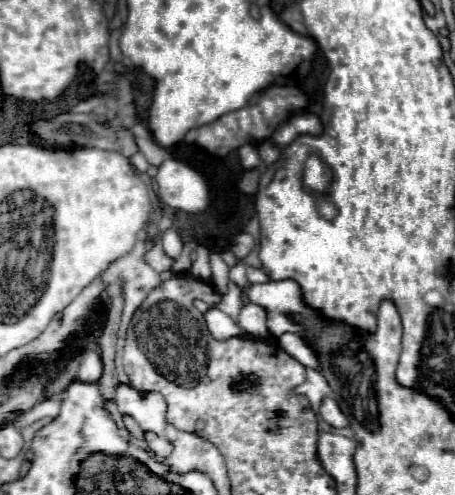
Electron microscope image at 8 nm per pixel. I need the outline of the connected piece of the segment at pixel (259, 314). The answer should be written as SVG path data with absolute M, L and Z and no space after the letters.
M246 303L238 315L238 325L254 337L268 337L268 327L266 327L266 311L254 303Z

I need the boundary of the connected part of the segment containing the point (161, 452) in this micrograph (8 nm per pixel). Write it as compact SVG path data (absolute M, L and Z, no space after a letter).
M144 433L144 439L146 439L148 447L154 451L156 457L166 459L166 457L172 453L172 443L170 443L168 439L158 437L158 435L154 435L154 433Z

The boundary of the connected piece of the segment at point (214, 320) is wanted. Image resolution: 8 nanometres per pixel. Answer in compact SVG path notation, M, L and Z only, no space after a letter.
M212 307L204 314L207 329L213 337L224 341L228 337L234 337L234 335L246 335L228 315Z

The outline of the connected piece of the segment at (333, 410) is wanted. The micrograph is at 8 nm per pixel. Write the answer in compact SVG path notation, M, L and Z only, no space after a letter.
M330 397L322 401L322 405L320 405L320 415L322 415L322 419L324 419L328 425L332 425L334 429L348 427L346 415L340 411L338 403L334 403L334 399L330 399Z

